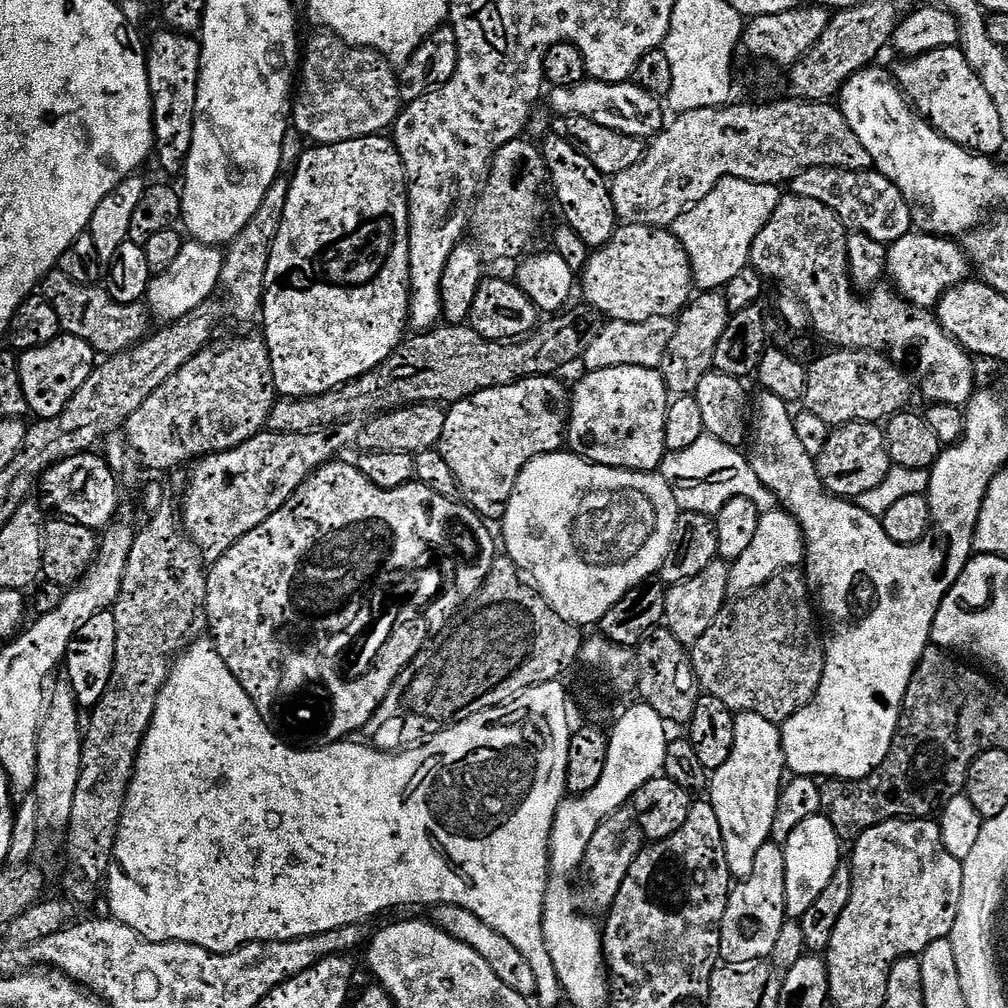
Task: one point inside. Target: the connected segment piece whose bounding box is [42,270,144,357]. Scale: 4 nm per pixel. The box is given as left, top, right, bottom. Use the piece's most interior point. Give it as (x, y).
(87, 311)

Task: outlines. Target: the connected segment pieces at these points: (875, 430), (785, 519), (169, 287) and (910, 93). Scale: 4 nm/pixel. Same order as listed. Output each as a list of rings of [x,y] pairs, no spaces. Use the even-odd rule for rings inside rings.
[[[879,423],[875,424],[845,424],[837,427],[831,433],[826,448],[816,460],[816,469],[820,475],[820,480],[827,491],[834,496],[845,498],[857,498],[860,494],[872,494],[887,474],[893,468],[892,459],[888,453],[888,437],[885,429]]]
[[[783,510],[761,511],[755,537],[736,560],[731,561],[729,570],[729,597],[746,596],[761,588],[767,580],[774,578],[783,568],[800,568],[804,563],[804,532],[790,513]]]
[[[186,242],[182,246],[182,254],[178,254],[178,259],[172,263],[170,270],[152,277],[152,281],[148,284],[146,304],[152,307],[152,312],[158,319],[164,320],[160,322],[171,322],[190,314],[190,310],[194,310],[194,306],[202,306],[202,302],[213,299],[215,292],[212,291],[221,287],[220,275],[222,274],[223,265],[224,252],[219,247],[210,244]]]
[[[939,48],[900,63],[904,64],[894,68],[900,91],[929,124],[946,138],[981,156],[995,157],[996,152],[1003,150],[1006,133],[1002,130],[1002,118],[998,118],[998,106],[986,94],[986,86],[982,86],[970,62],[966,62],[961,48]]]

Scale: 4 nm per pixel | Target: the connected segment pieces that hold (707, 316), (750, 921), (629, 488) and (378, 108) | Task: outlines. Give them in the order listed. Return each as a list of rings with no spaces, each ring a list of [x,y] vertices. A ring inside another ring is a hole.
[[[704,290],[689,300],[688,307],[676,320],[674,338],[670,340],[668,356],[662,365],[664,381],[673,397],[691,397],[698,390],[698,384],[702,378],[706,377],[708,372],[713,371],[712,363],[714,350],[718,350],[718,338],[726,334],[726,326],[733,315],[726,306],[723,291]]]
[[[769,842],[762,846],[762,850],[758,850],[758,855],[754,858],[754,874],[739,881],[728,895],[726,914],[720,923],[720,960],[725,964],[768,960],[784,932],[784,920],[786,921],[786,858],[781,845]]]
[[[561,450],[535,456],[518,474],[518,482],[514,482],[514,494],[510,494],[510,502],[506,506],[506,514],[502,521],[504,527],[504,548],[506,555],[516,563],[516,567],[546,598],[550,604],[562,616],[577,626],[584,624],[599,625],[600,619],[634,586],[638,586],[644,580],[653,579],[659,573],[662,562],[666,562],[666,554],[670,554],[670,542],[674,538],[674,526],[681,514],[678,502],[674,498],[674,490],[664,481],[664,477],[656,472],[631,472],[625,468],[611,468],[601,464],[591,464],[583,456],[576,455],[571,450]]]
[[[327,30],[317,31],[317,36],[312,36],[302,48],[302,67],[298,72],[298,91],[294,96],[294,103],[290,108],[290,120],[296,128],[310,140],[313,145],[336,144],[340,142],[350,142],[351,139],[366,138],[367,136],[379,136],[387,133],[395,125],[396,117],[402,111],[402,101],[400,99],[400,81],[398,79],[397,69],[391,64],[381,52],[376,52],[372,48],[359,48],[353,44],[347,44],[342,38],[338,38],[333,32]]]

